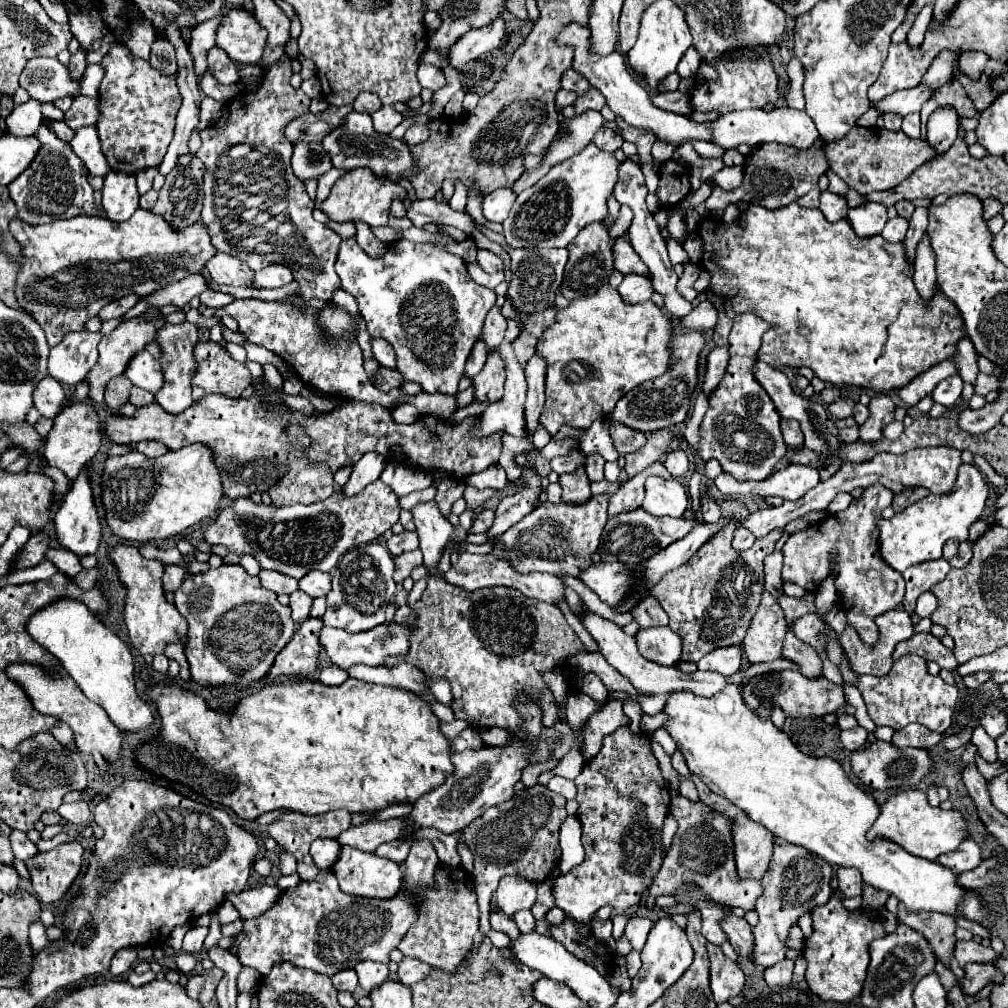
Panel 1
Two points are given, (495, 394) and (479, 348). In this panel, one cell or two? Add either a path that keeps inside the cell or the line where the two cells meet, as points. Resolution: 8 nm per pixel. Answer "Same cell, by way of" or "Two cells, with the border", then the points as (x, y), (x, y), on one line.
Two cells, with the border (473, 379), (474, 376), (477, 376), (482, 371), (482, 368), (484, 368), (484, 366), (486, 365), (486, 360), (488, 359), (489, 353)

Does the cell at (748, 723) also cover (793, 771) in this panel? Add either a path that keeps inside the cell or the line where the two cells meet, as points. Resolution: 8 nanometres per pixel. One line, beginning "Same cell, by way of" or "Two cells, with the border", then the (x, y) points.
Same cell, by way of (765, 754)

